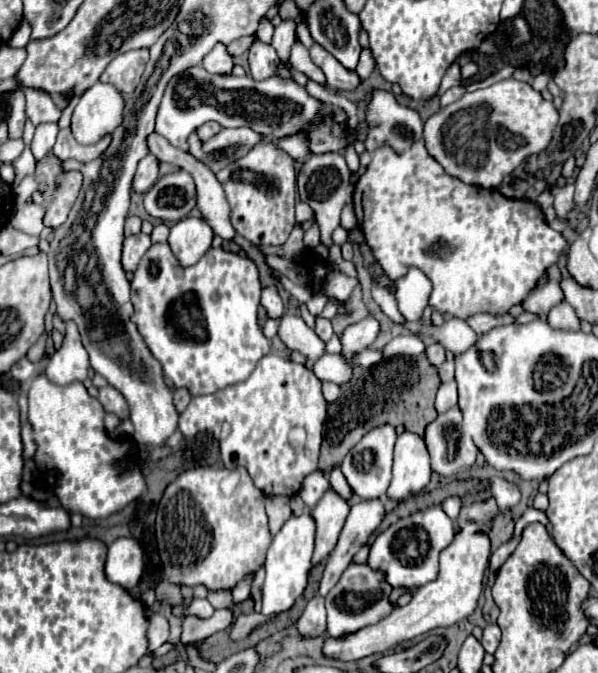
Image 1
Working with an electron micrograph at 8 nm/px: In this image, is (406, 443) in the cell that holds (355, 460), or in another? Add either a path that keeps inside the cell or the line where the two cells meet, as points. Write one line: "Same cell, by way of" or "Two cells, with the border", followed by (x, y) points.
Two cells, with the border (385, 497), (392, 480), (394, 445), (396, 444), (398, 434)

